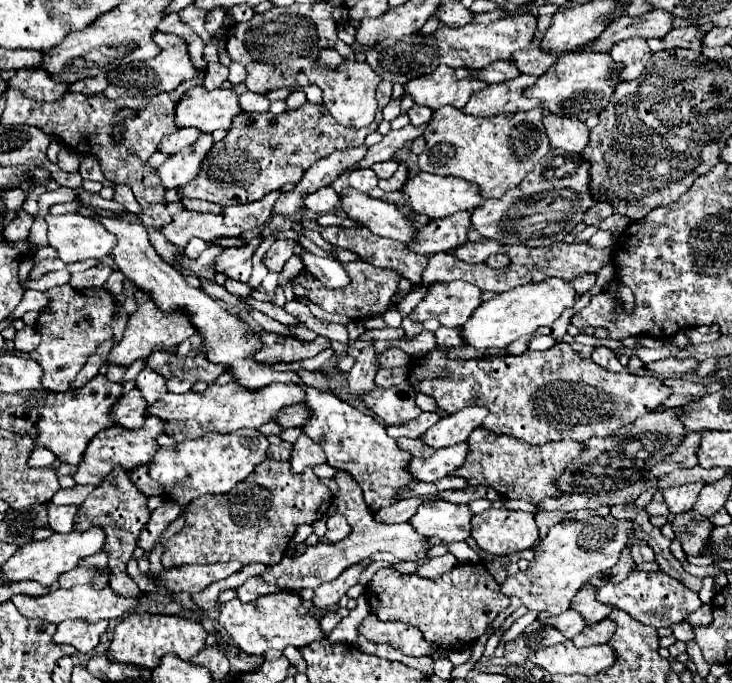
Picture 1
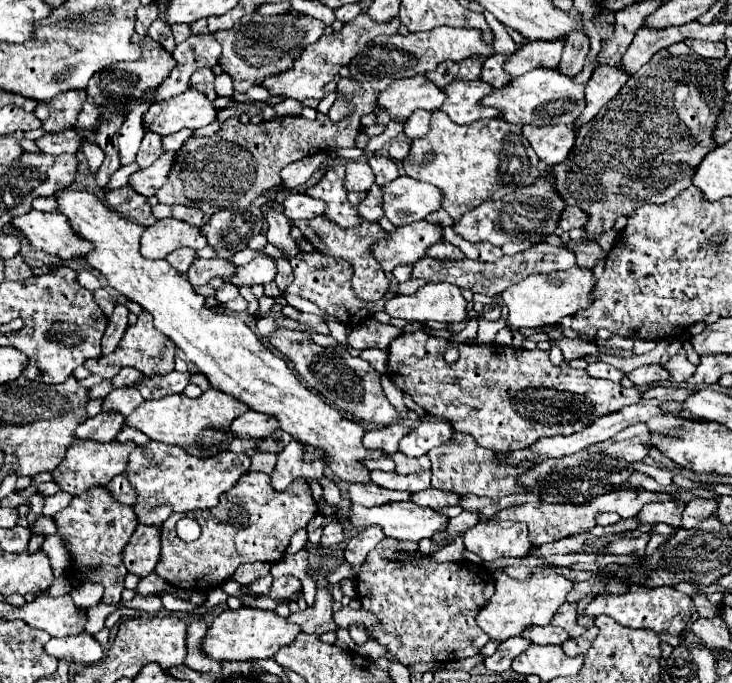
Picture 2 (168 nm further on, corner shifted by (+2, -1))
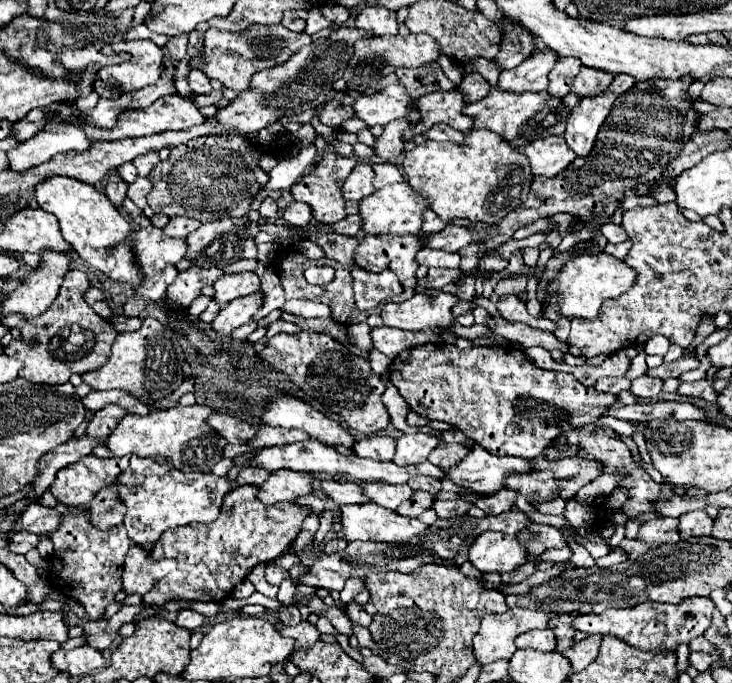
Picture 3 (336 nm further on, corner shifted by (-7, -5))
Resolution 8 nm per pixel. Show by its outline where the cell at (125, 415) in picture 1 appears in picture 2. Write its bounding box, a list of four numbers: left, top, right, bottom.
[78,411,126,441]

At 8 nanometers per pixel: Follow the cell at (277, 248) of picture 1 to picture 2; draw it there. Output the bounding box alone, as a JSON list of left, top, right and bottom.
[230,255,278,287]

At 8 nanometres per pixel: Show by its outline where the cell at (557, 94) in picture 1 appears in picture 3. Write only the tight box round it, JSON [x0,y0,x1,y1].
[463,87,571,149]

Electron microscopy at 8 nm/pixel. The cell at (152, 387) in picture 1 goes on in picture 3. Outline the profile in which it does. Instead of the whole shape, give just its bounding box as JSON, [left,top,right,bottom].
[87,405,125,439]

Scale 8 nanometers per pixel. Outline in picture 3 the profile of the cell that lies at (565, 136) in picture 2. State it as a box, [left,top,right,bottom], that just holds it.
[519,137,575,177]

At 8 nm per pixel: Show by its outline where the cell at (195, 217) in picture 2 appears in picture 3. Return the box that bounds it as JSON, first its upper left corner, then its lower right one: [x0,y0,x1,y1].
[163,217,201,239]

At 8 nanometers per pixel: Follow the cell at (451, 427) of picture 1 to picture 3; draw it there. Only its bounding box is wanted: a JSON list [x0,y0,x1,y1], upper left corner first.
[393,433,437,467]

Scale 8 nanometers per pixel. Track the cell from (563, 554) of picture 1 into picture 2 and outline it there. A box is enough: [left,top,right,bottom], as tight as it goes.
[478,563,574,641]

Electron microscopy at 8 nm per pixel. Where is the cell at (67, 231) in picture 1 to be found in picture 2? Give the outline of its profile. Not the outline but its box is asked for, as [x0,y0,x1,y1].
[12,209,94,259]

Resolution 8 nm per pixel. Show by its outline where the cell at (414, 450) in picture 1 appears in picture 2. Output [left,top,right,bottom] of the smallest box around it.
[390,451,430,473]

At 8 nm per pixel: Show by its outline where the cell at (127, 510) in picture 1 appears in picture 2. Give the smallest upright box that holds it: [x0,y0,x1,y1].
[54,487,138,605]

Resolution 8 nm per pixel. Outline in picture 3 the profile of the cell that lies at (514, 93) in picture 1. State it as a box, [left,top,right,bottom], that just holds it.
[403,89,471,141]

